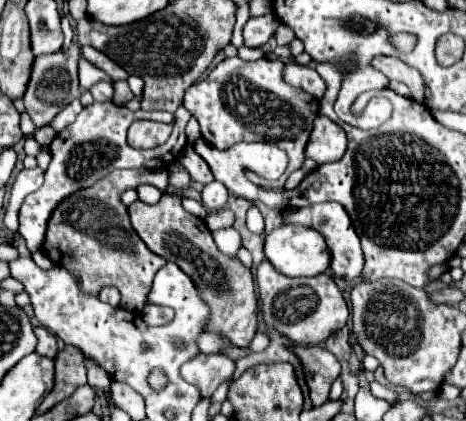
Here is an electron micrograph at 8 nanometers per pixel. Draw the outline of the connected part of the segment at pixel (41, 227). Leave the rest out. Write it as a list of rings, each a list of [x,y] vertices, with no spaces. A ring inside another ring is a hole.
[[[94,102],[94,104],[86,106],[78,114],[76,122],[70,124],[66,130],[62,130],[52,140],[52,144],[50,144],[52,160],[50,160],[50,166],[44,174],[44,184],[40,186],[40,190],[26,196],[26,200],[20,206],[18,232],[26,240],[28,250],[30,252],[40,250],[40,244],[44,242],[48,216],[52,214],[52,208],[56,208],[56,204],[64,196],[70,196],[72,192],[76,192],[80,188],[92,186],[94,182],[98,182],[100,178],[104,178],[106,174],[110,174],[112,170],[118,170],[118,168],[150,168],[150,170],[168,168],[180,156],[180,152],[186,144],[184,128],[186,128],[188,120],[190,120],[190,112],[184,106],[180,106],[174,114],[162,112],[162,110],[154,110],[154,112],[136,110],[136,112],[132,112],[126,106],[116,106],[114,102],[104,102],[104,104]],[[136,118],[148,118],[148,120],[172,124],[172,134],[166,140],[166,144],[156,146],[152,150],[142,150],[142,148],[128,146],[126,130]]]

